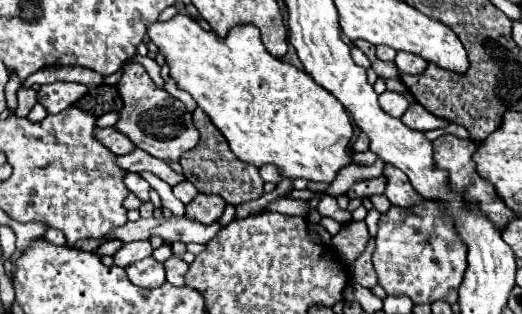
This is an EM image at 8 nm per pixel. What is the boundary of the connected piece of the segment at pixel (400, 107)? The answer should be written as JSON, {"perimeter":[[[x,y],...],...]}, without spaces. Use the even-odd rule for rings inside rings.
{"perimeter":[[[386,90],[378,96],[378,101],[382,110],[386,110],[394,118],[402,118],[402,114],[408,110],[410,102],[403,94]]]}

